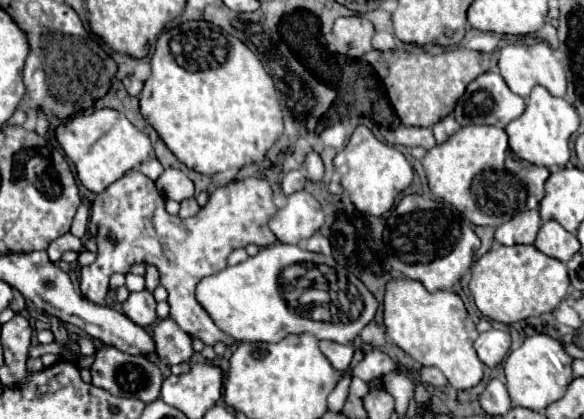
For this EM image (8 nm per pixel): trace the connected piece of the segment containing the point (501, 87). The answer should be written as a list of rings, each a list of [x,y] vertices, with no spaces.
[[[498,73],[476,77],[460,99],[464,109],[464,125],[500,125],[506,127],[526,109],[524,99],[514,95]]]

